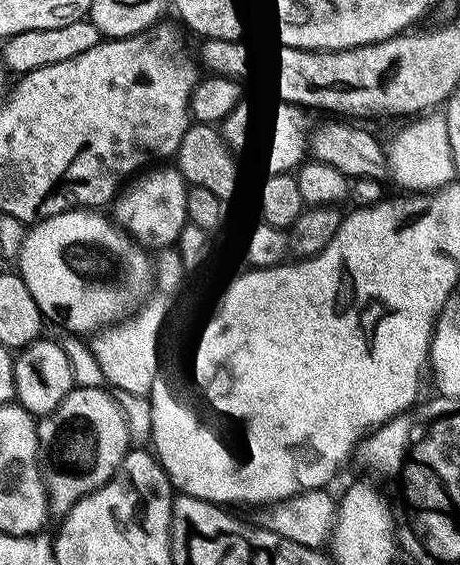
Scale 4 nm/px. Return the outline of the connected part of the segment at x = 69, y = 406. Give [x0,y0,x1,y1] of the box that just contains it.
[37,386,131,518]

